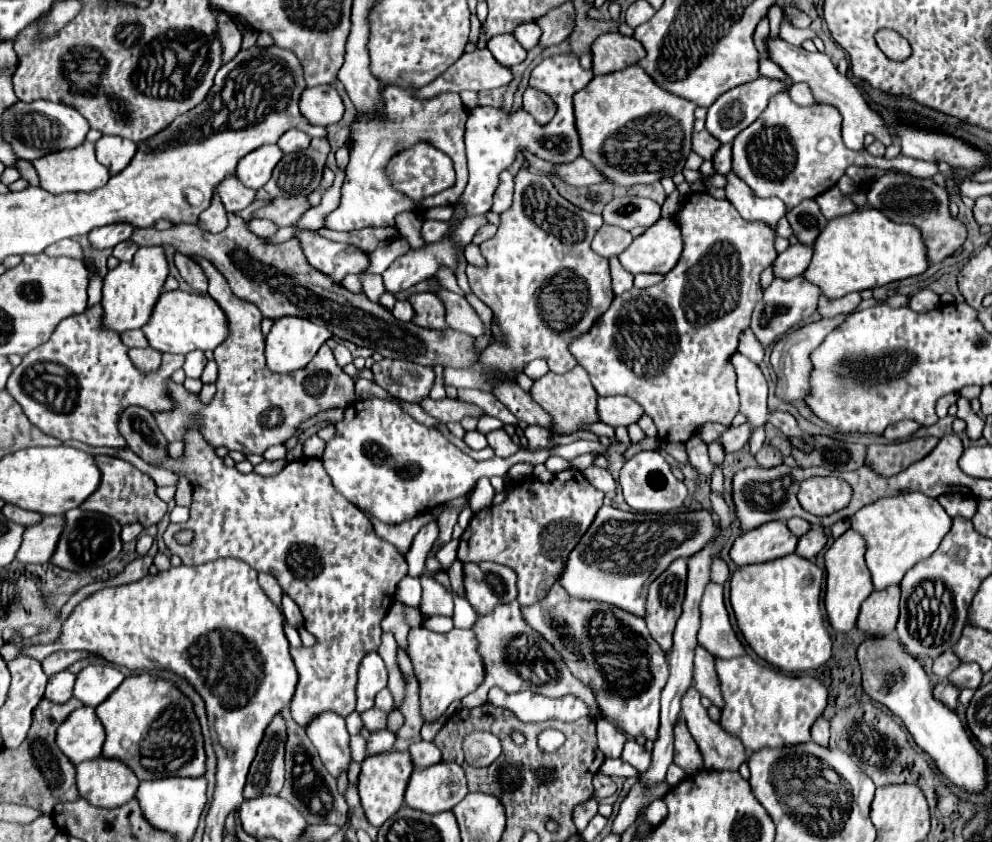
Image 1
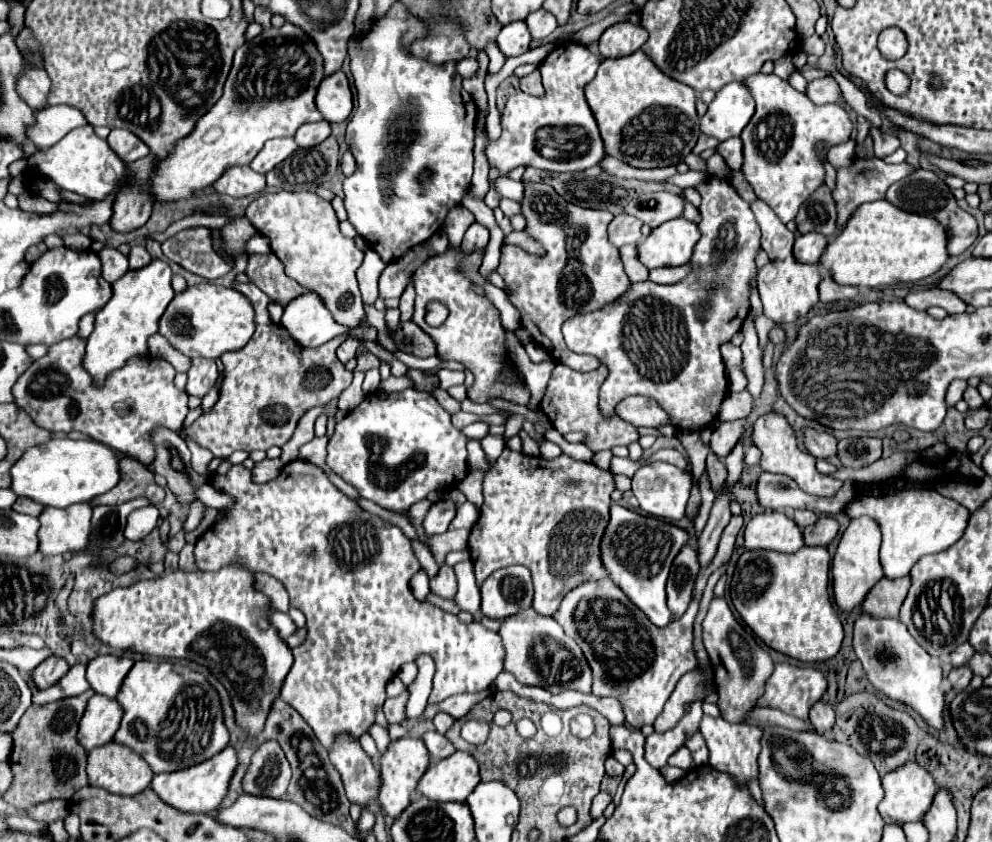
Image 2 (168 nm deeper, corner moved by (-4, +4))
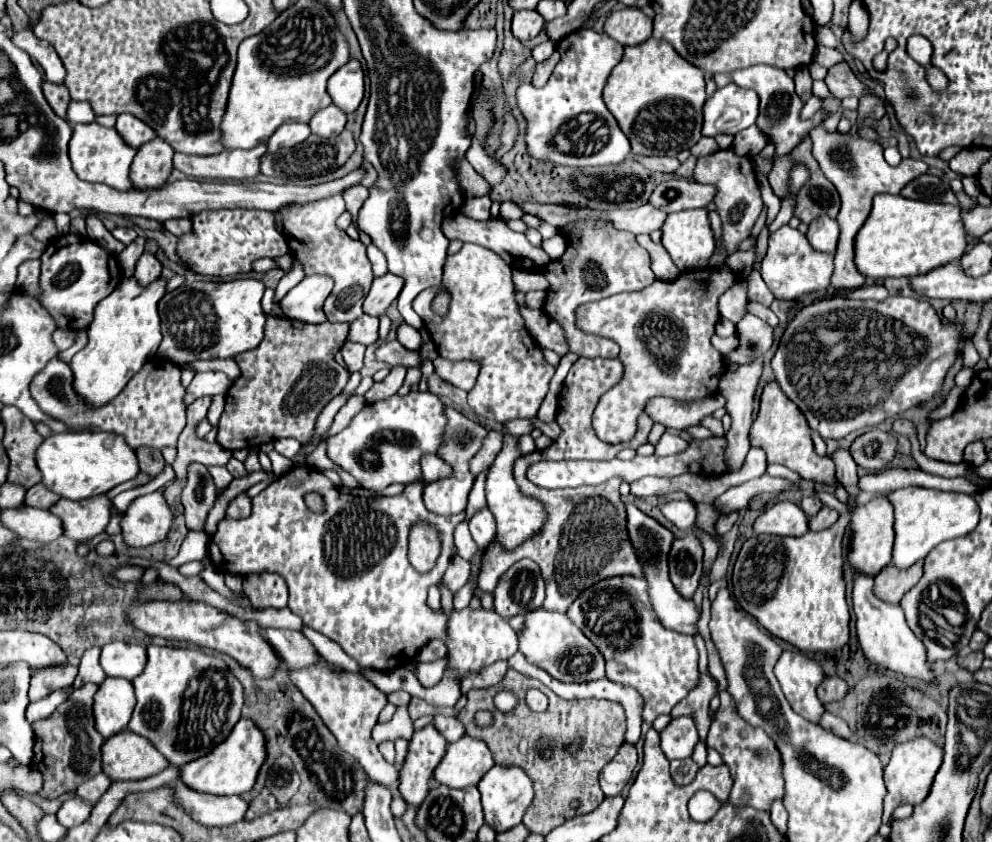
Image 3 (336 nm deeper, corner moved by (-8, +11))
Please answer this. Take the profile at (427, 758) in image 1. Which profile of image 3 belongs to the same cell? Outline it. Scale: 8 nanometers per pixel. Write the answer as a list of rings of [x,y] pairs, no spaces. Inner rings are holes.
[[[434,716],[434,728],[446,738],[448,744],[464,736],[464,726],[454,716]]]

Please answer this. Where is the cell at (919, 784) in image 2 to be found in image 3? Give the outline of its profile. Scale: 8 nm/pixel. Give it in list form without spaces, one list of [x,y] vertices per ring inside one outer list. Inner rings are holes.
[[[916,738],[906,744],[898,744],[892,752],[890,762],[884,766],[884,780],[888,788],[888,794],[884,798],[884,818],[890,818],[890,814],[900,804],[910,804],[910,806],[920,804],[928,796],[940,764],[942,764],[942,750],[926,738]]]

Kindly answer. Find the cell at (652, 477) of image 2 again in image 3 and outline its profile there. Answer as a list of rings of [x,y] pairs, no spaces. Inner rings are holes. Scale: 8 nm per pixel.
[[[670,500],[660,504],[660,512],[680,530],[686,530],[694,524],[696,520],[696,510],[692,506],[692,502],[678,502],[678,500]]]

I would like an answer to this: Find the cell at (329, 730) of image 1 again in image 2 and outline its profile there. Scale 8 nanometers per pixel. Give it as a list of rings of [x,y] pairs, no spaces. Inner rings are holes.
[[[338,735],[330,751],[330,759],[342,775],[350,803],[366,807],[370,801],[378,799],[380,771],[364,753],[358,739],[352,739],[350,735]]]

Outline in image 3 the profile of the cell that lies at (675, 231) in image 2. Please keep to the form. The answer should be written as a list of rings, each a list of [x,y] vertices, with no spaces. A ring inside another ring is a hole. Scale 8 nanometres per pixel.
[[[682,210],[666,216],[662,246],[682,272],[702,270],[716,244],[708,222],[708,210]]]

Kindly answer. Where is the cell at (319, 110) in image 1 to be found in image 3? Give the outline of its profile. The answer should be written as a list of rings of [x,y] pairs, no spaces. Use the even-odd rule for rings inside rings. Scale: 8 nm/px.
[[[350,60],[330,76],[328,94],[332,98],[332,104],[336,104],[346,114],[358,108],[364,96],[364,72],[358,60]]]

